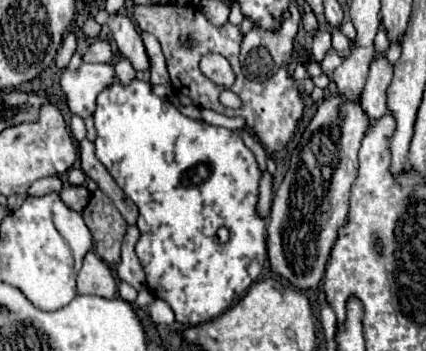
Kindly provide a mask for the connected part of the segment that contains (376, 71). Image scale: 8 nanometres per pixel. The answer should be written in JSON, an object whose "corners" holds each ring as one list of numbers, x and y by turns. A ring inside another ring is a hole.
{"corners":[[380,25,376,39,374,39,374,59,370,63,368,79,362,91,362,107,366,115,374,121,386,115,386,87,392,79,392,65,386,59,390,39,386,35,386,29]]}

